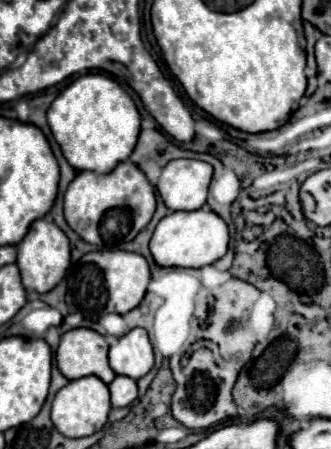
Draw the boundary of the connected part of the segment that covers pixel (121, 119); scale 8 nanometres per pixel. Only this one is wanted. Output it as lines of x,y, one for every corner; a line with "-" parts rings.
85,74
71,82
65,92
53,100
47,110
47,122
73,170
107,174
131,156
137,144
141,116
131,96
115,80
103,74

